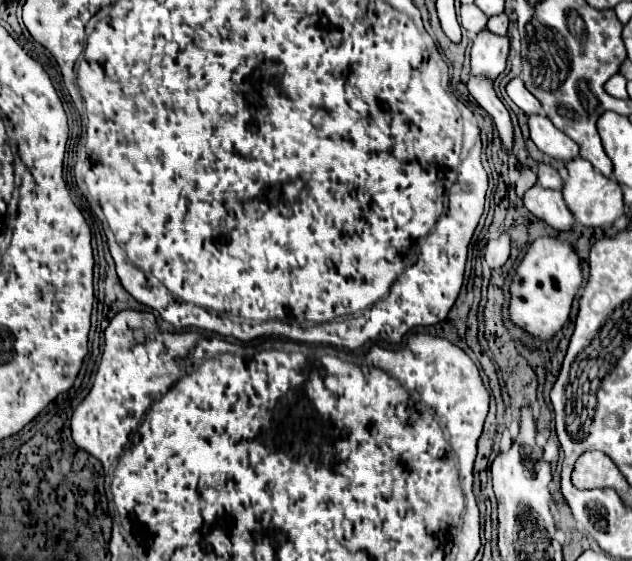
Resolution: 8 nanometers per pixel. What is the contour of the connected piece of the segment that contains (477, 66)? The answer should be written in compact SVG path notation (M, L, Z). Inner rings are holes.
M484 28L472 46L472 74L486 74L490 80L496 80L496 76L506 68L508 48L508 36Z

